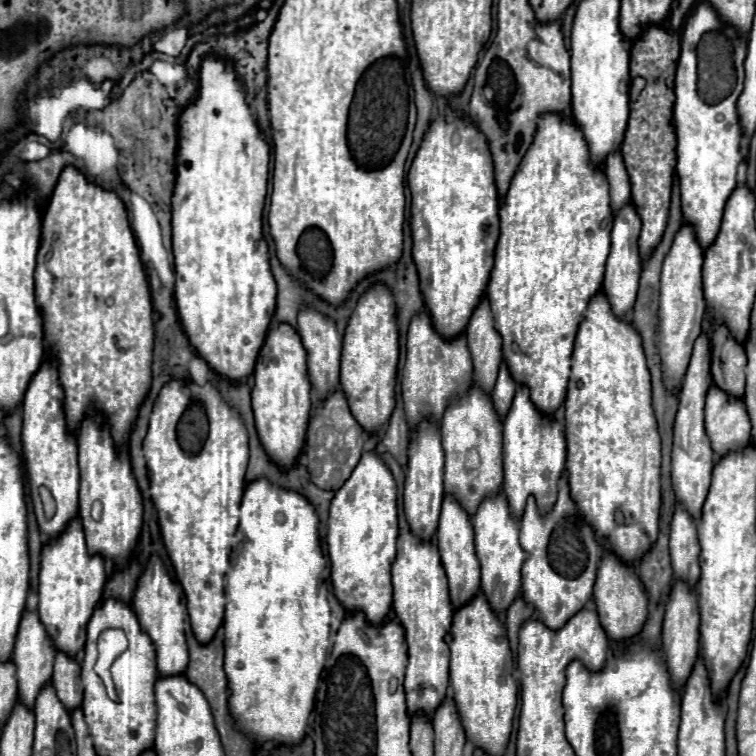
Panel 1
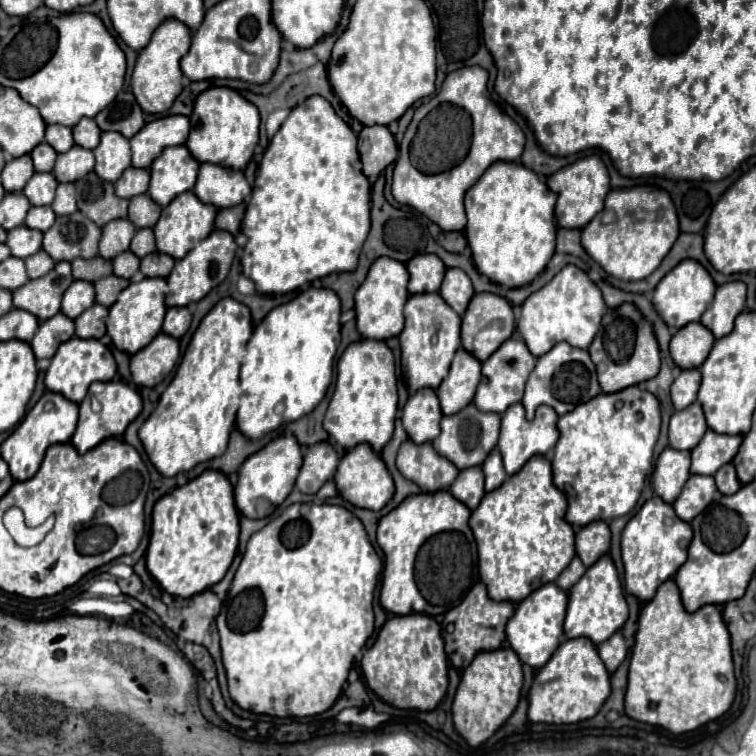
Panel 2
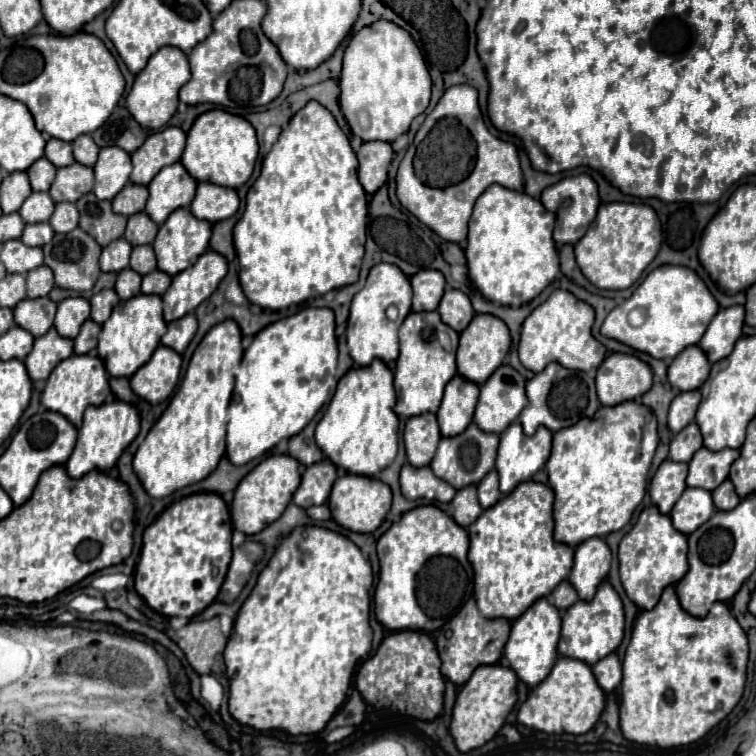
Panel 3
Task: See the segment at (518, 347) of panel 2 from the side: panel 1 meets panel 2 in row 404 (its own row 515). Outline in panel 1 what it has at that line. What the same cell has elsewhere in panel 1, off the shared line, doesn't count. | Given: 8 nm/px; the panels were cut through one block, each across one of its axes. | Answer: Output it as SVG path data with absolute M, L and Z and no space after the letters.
M500 490L494 498L486 498L476 516L472 518L474 532L476 532L476 556L482 564L482 594L488 598L488 604L492 606L492 612L500 618L506 616L512 602L518 598L520 592L520 568L526 558L524 550L518 544L518 520L512 518L508 512L508 502L504 492Z

